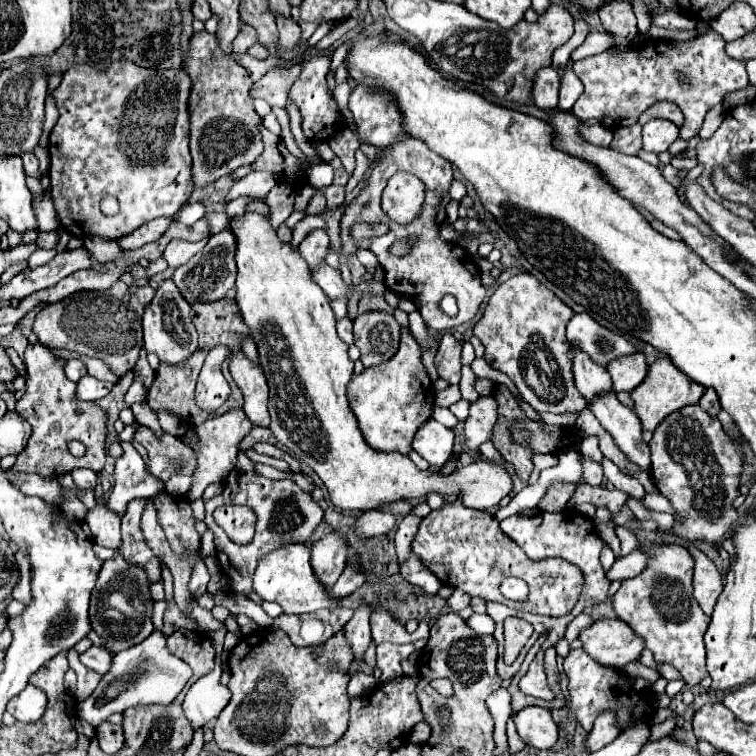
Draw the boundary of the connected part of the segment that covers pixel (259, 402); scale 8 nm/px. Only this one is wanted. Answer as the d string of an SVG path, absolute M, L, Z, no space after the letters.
M231 353L231 375L245 397L243 411L253 425L269 427L271 417L267 411L269 387L261 367L253 365L243 353Z

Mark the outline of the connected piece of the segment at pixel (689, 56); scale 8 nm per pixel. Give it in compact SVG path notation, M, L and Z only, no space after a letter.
M713 29L703 37L675 45L649 39L639 49L631 47L627 51L605 51L601 55L585 57L573 63L573 71L585 87L583 95L573 105L577 119L597 119L607 129L625 127L637 123L639 115L653 103L671 101L685 115L681 127L681 139L685 141L699 133L705 113L721 103L727 93L749 85L745 63L725 53L725 39Z

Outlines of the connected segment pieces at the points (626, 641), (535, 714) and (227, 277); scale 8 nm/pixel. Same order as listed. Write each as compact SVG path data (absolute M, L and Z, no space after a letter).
M599 619L587 627L581 637L583 649L601 665L621 669L631 661L639 661L645 641L619 619Z
M525 707L513 717L519 737L535 749L551 749L557 743L559 731L551 719L551 711L543 707Z
M221 231L211 235L209 243L193 255L187 263L179 265L173 273L173 283L181 291L187 303L197 303L197 301L213 301L221 299L227 295L229 289L235 287L235 277L237 277L237 263L235 263L235 249L237 249L237 239L233 231Z

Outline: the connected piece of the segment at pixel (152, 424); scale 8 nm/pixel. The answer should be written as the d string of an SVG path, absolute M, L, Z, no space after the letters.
M147 403L131 405L131 411L135 413L135 419L137 419L143 427L151 429L151 431L153 431L153 435L155 435L157 439L161 439L163 431L161 431L161 427L159 427L159 419L157 419L157 415L151 411L151 407L149 407Z

